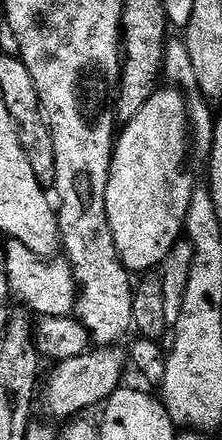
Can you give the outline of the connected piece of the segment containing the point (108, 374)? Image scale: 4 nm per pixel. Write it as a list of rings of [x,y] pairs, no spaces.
[[[118,345],[98,347],[86,351],[82,356],[55,362],[52,368],[54,372],[47,379],[45,376],[44,386],[40,391],[40,407],[51,415],[51,420],[66,421],[71,417],[81,416],[78,414],[89,407],[101,408],[112,397],[112,393],[116,393],[123,386],[122,374],[128,371],[128,355]]]

